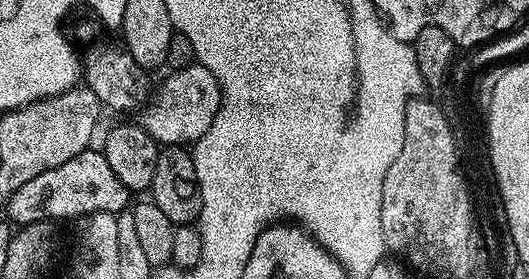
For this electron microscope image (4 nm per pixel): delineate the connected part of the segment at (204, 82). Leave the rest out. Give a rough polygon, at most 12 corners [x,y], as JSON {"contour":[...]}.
{"contour":[[207,67],[172,70],[140,110],[158,146],[207,135],[221,88]]}

